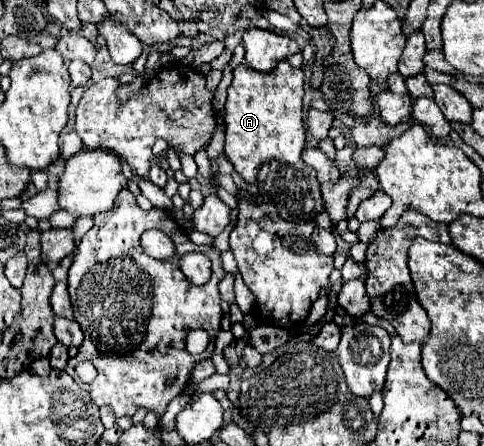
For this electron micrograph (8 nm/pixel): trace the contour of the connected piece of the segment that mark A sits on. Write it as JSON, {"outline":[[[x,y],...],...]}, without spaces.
{"outline":[[[284,59],[270,73],[258,73],[248,65],[238,65],[226,101],[226,155],[240,177],[248,185],[254,185],[266,203],[274,203],[286,221],[314,221],[324,211],[314,169],[308,169],[300,157],[306,145],[302,97],[304,73],[290,67]]]}

